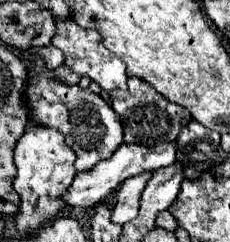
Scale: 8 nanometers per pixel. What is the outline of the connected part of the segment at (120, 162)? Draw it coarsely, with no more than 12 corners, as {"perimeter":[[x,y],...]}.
{"perimeter":[[124,143],[78,173],[66,205],[94,207],[128,177],[168,167],[176,143]]}

